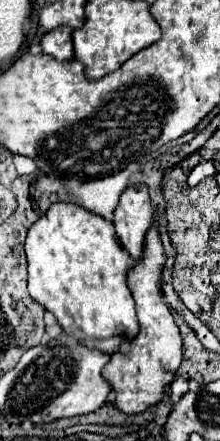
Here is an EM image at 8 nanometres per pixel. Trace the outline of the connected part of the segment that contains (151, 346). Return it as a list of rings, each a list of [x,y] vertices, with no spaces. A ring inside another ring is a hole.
[[[157,224],[151,226],[147,234],[147,260],[139,264],[139,268],[129,270],[129,288],[133,292],[137,304],[139,318],[139,334],[131,342],[123,342],[121,352],[113,354],[109,364],[103,368],[103,378],[111,384],[115,392],[113,406],[125,414],[141,414],[149,406],[155,406],[163,400],[165,388],[175,380],[175,372],[181,364],[181,336],[179,328],[173,322],[169,306],[161,294],[161,270],[165,264],[165,254],[161,246],[161,238],[157,232]]]

